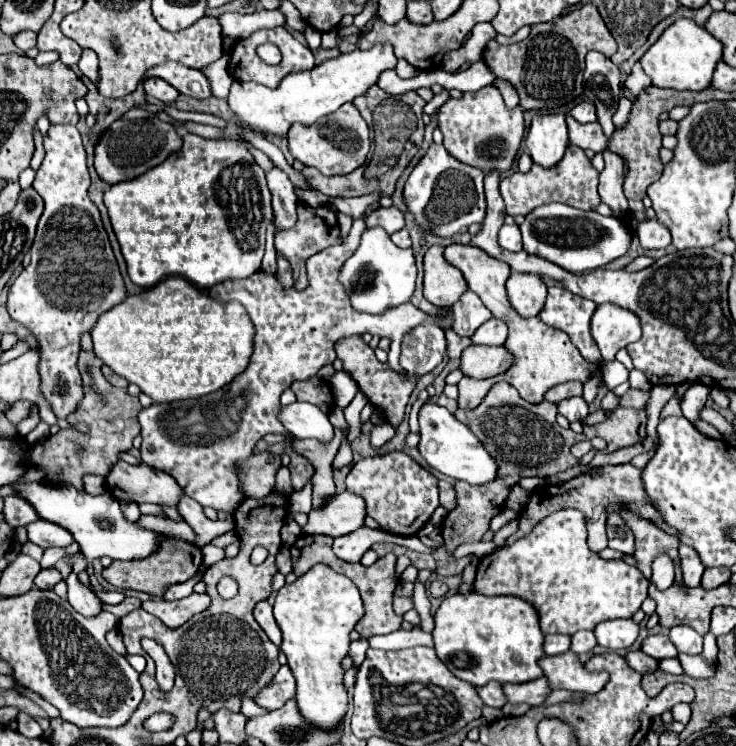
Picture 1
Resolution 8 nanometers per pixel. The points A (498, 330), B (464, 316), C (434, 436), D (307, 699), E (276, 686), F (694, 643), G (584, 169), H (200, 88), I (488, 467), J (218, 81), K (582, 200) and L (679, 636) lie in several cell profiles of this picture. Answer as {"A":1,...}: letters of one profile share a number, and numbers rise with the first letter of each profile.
{"A":1,"B":2,"C":3,"D":4,"E":5,"F":6,"G":7,"H":8,"I":3,"J":9,"K":7,"L":6}

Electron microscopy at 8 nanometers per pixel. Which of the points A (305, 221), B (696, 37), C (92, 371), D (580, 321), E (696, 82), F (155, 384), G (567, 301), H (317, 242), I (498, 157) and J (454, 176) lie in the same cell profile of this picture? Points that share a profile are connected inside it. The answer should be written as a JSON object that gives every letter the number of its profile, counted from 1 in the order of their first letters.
{"A":1,"B":2,"C":3,"D":4,"E":2,"F":5,"G":4,"H":1,"I":6,"J":7}

